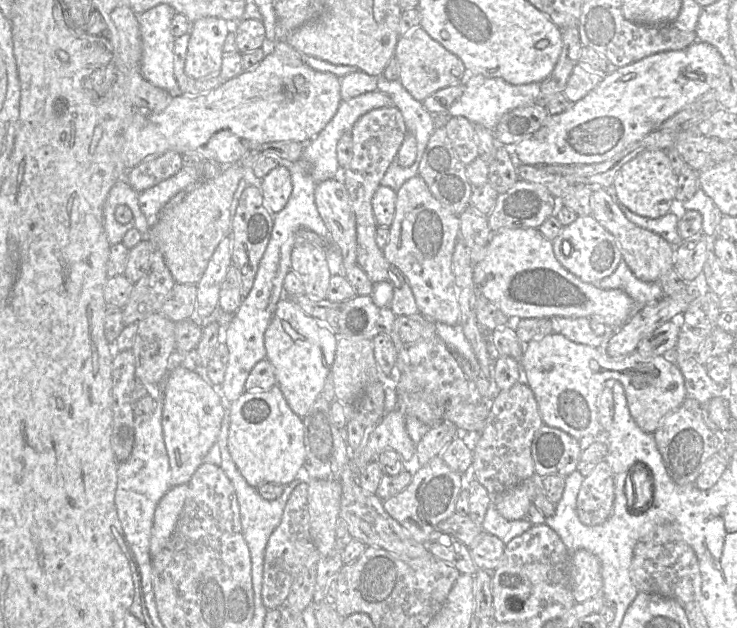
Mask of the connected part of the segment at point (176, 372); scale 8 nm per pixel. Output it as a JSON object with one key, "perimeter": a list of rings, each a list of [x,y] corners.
{"perimeter":[[[185,365],[171,367],[161,388],[163,395],[162,428],[169,456],[171,487],[173,487],[188,484],[196,470],[204,463],[204,458],[217,443],[225,414],[225,403],[230,401],[221,392],[221,388],[214,387],[207,378],[202,377],[192,367]]]}

